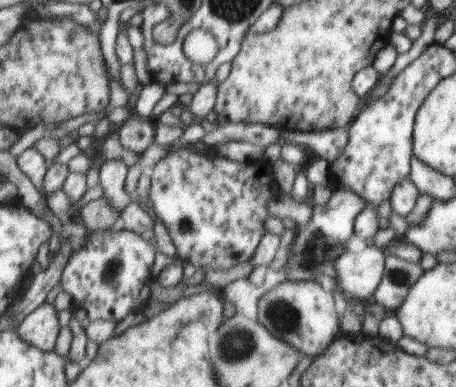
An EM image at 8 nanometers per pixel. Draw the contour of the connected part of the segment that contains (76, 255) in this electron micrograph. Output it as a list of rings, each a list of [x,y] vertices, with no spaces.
[[[119,226],[107,230],[89,232],[86,244],[70,252],[63,264],[57,283],[58,290],[66,292],[71,299],[84,308],[86,318],[95,320],[122,320],[130,310],[140,310],[148,298],[148,274],[152,266],[154,250],[137,234]]]

